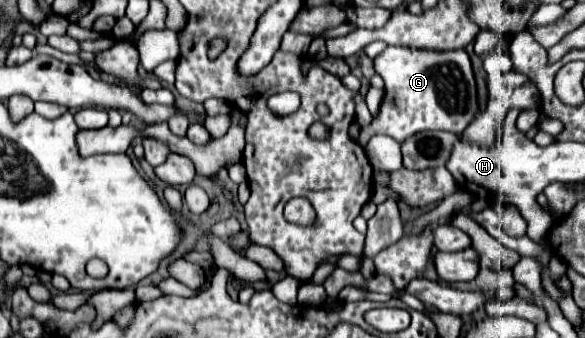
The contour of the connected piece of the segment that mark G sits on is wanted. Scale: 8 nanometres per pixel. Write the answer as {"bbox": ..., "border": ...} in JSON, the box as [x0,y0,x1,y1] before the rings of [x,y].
{"bbox":[360,46,478,146],"border":[[[388,46],[380,56],[374,58],[374,72],[382,76],[386,94],[380,112],[368,126],[360,128],[360,146],[366,146],[374,134],[392,136],[398,142],[422,130],[446,130],[460,136],[478,114],[478,102],[474,96],[476,82],[466,82],[474,80],[474,74],[470,58],[464,50],[430,52]]]}

